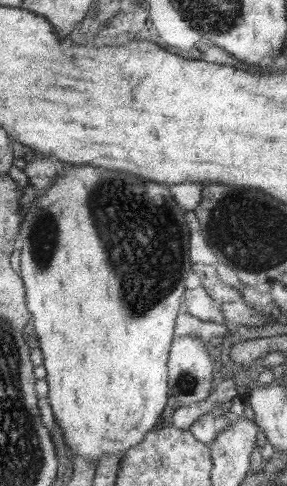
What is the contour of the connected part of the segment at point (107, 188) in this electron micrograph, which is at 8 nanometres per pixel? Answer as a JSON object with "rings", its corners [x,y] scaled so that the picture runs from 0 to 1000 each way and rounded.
{"rings":[[[233,340],[233,352],[220,362],[202,362],[178,389],[157,393],[157,403],[115,414],[101,426],[101,438],[87,447],[87,463],[77,459],[70,475],[73,543],[70,568],[87,574],[91,613],[118,658],[118,681],[129,708],[150,718],[153,755],[160,759],[160,784],[167,788],[167,821],[178,829],[188,860],[199,862],[226,903],[254,936],[279,936],[300,944],[352,949],[383,938],[415,940],[429,951],[446,928],[491,912],[509,891],[530,887],[533,870],[554,862],[575,825],[582,825],[582,770],[575,759],[582,722],[599,710],[603,656],[624,636],[631,603],[638,603],[638,574],[666,558],[652,529],[659,475],[652,475],[652,451],[638,451],[631,426],[610,422],[589,393],[575,385],[554,385],[540,377],[498,372],[484,364],[463,364],[449,356],[380,352],[380,348],[338,348],[338,344],[261,344]]]}

